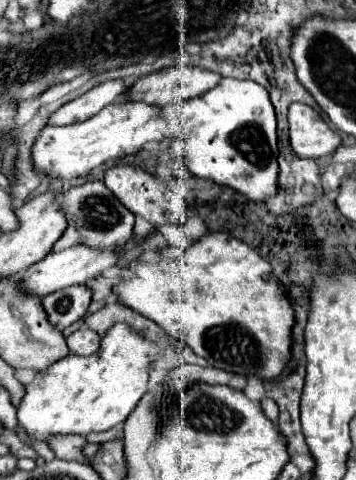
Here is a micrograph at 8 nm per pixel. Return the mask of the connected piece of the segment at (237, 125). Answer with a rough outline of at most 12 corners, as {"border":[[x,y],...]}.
{"border":[[222,78],[164,106],[192,174],[256,202],[276,194],[264,86]]}

